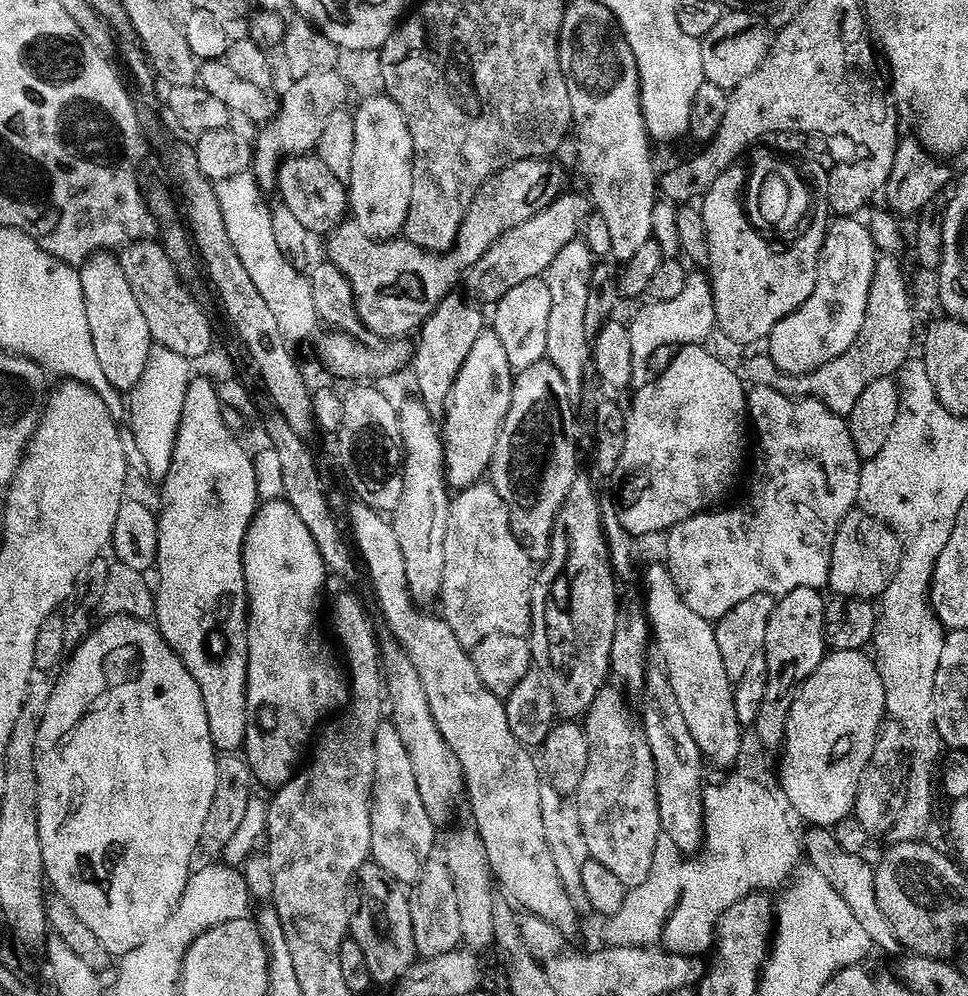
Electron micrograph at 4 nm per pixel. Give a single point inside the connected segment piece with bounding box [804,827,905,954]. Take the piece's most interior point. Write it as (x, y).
(854, 878)

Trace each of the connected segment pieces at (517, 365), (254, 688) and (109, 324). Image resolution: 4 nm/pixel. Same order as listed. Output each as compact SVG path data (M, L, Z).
M536 278L514 288L500 299L492 322L494 334L506 347L507 357L515 371L530 369L536 363L545 361L548 355L550 322L556 301L553 291L545 279Z
M287 502L267 504L265 503L259 509L256 519L252 522L252 529L248 531L247 547L250 549L248 710L250 723L245 747L252 748L252 753L247 754L246 761L253 777L259 783L261 780L266 787L272 788L271 790L278 790L296 775L321 725L333 714L348 707L350 680L342 664L342 669L340 669L340 664L336 661L331 646L324 641L324 636L320 633L319 626L316 625L316 607L320 604L320 595L324 592L324 576L326 577L322 554L314 538L310 538L310 530L306 530L306 522L298 518L291 504Z
M108 258L89 260L82 272L90 328L102 370L106 370L106 378L110 378L120 393L132 394L142 382L148 364L154 357L152 331L119 259L104 259Z

